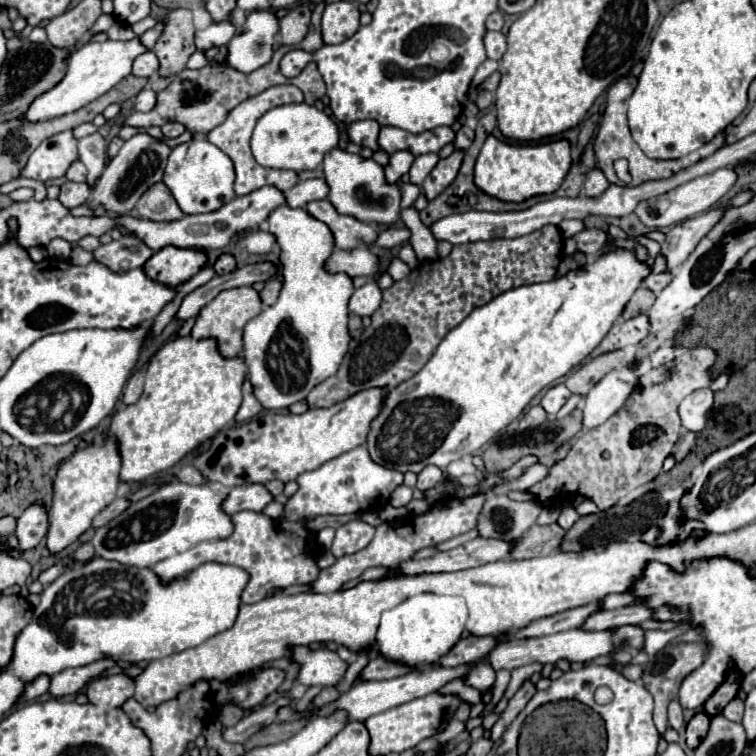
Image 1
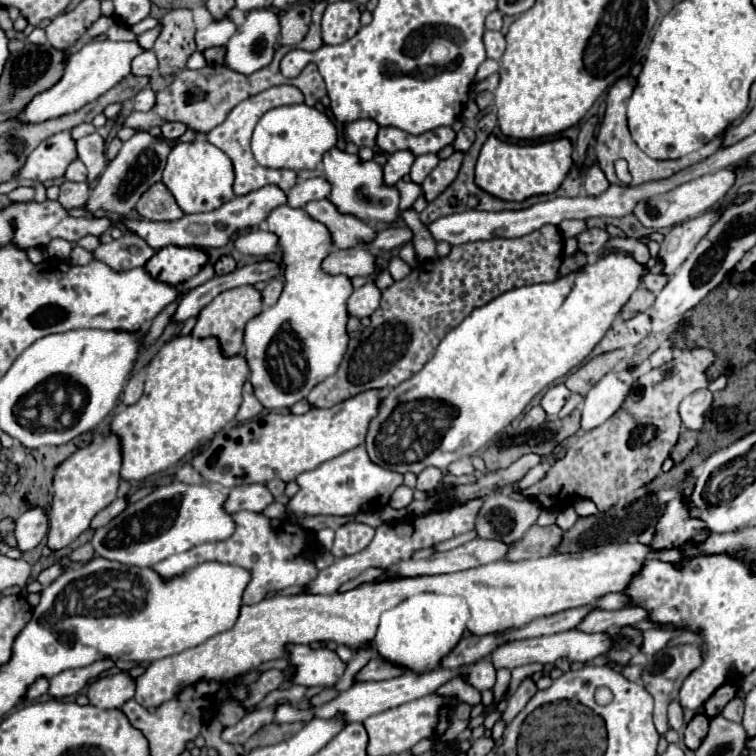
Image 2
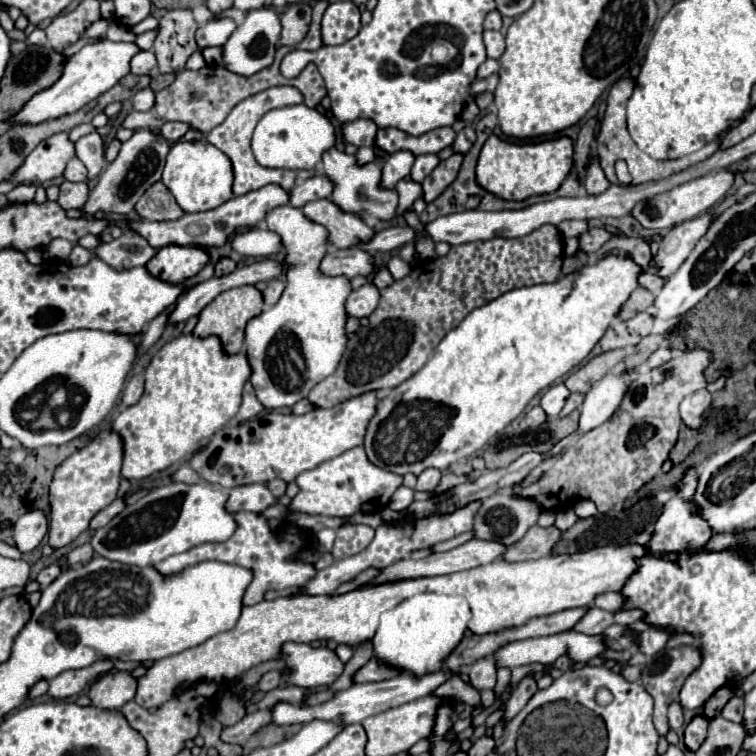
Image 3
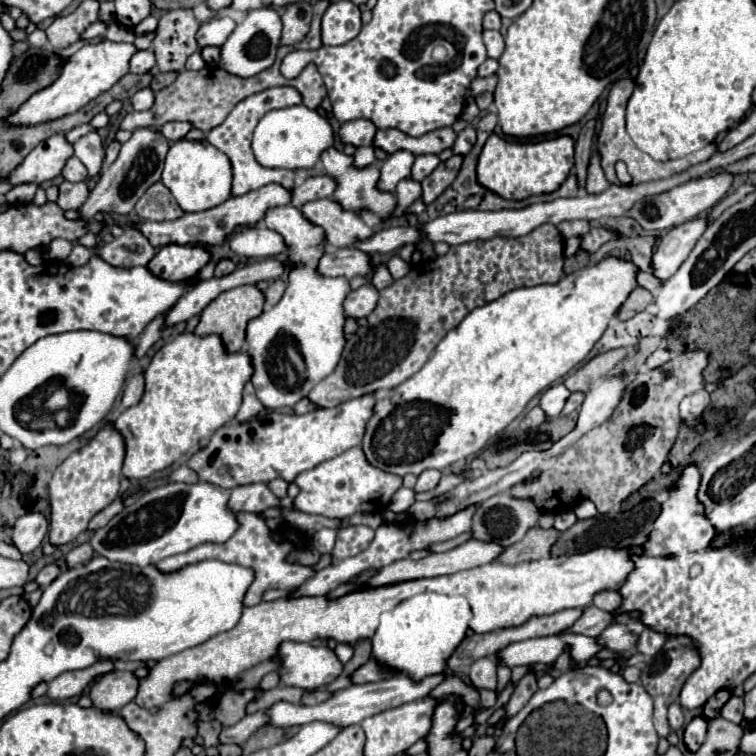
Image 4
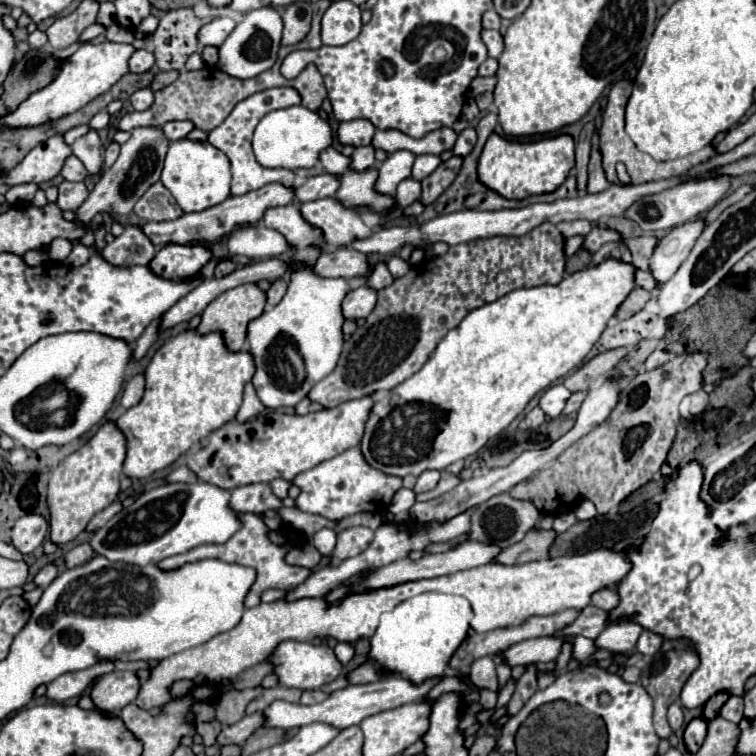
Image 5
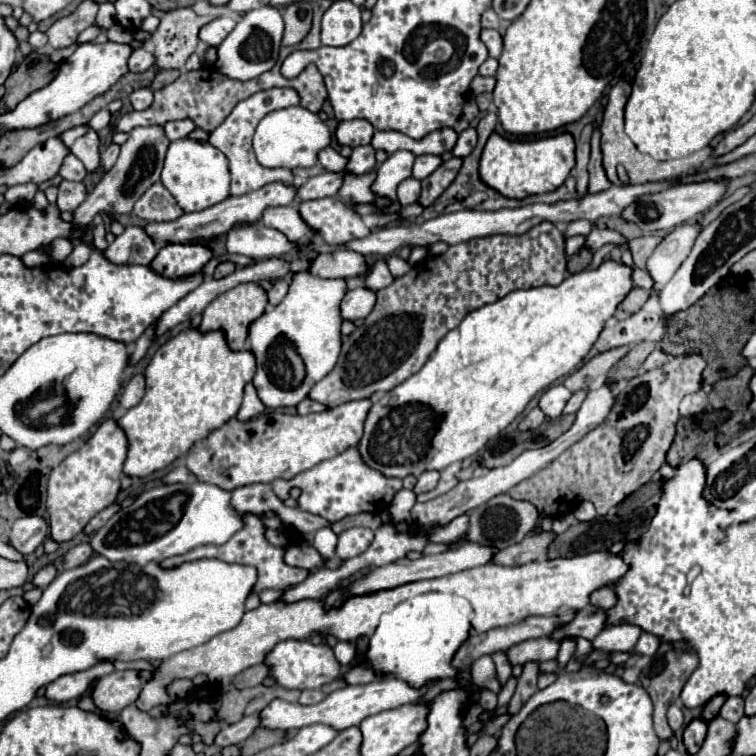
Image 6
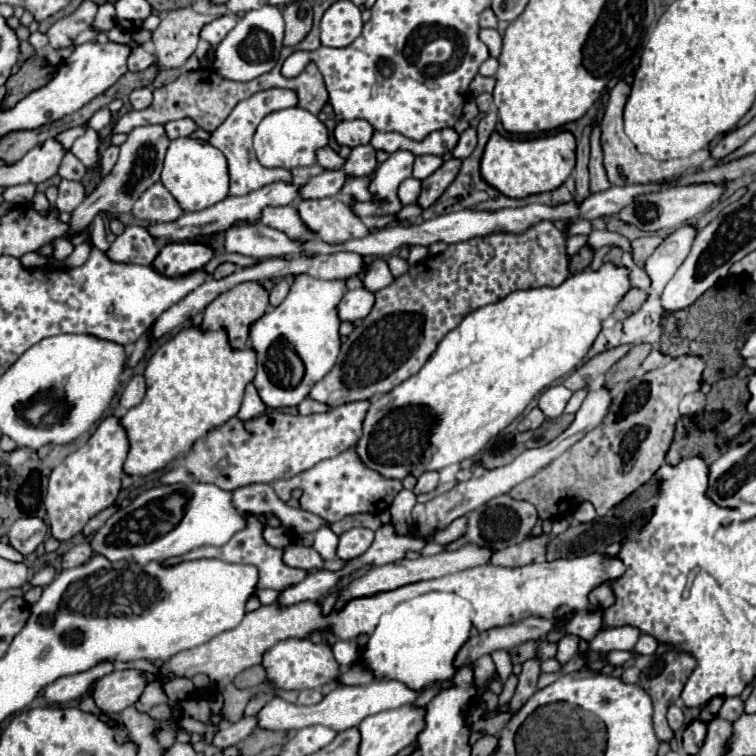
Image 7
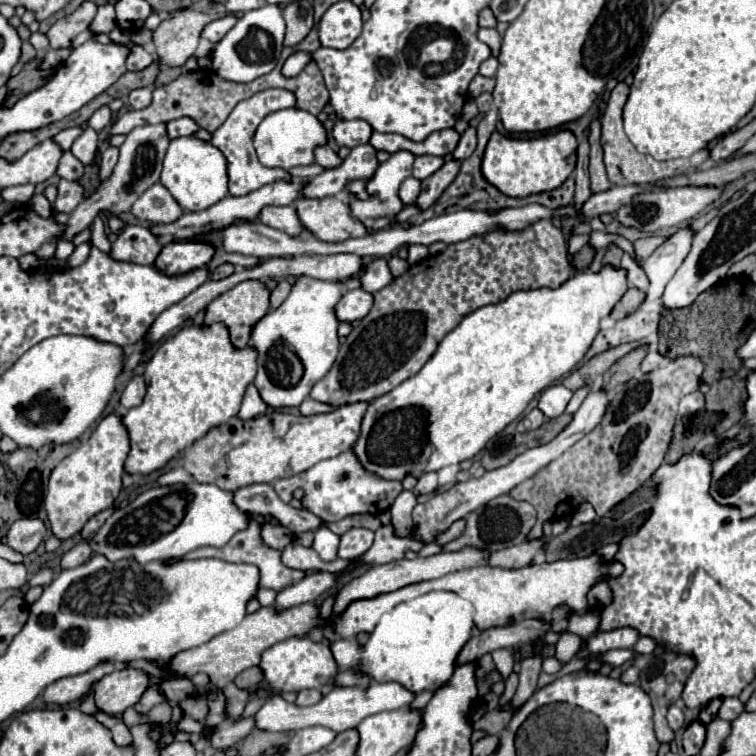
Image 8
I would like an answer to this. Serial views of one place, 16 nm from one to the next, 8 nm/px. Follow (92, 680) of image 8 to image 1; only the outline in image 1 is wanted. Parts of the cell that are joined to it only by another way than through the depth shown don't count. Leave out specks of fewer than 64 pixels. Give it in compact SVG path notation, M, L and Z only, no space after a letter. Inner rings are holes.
M106 658L106 660L98 660L98 662L92 662L92 664L82 666L82 668L68 668L64 672L52 676L50 694L54 698L78 694L86 686L86 682L98 678L102 672L106 672L112 666L114 666L114 662L110 658Z

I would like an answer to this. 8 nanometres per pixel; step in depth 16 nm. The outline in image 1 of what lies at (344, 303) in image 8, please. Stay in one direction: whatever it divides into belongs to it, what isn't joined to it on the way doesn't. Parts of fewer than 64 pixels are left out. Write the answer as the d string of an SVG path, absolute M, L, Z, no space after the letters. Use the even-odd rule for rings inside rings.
M370 280L362 288L354 290L348 302L348 310L350 314L364 318L364 316L370 316L380 306L380 300L382 300L382 290L378 288L376 280Z

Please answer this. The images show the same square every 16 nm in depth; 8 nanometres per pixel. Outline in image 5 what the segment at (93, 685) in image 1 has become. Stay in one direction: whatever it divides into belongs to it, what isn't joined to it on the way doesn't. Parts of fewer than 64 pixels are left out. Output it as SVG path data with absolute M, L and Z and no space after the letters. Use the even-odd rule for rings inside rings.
M110 672L98 678L92 686L92 700L98 710L118 714L124 706L132 704L140 692L140 680L136 672Z

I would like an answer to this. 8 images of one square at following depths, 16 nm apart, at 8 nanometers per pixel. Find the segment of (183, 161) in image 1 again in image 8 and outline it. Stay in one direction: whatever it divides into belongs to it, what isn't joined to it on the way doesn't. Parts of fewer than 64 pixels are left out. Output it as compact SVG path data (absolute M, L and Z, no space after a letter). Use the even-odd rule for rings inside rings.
M194 136L170 140L160 182L170 190L170 194L176 198L176 202L184 210L190 210L190 212L206 210L212 204L220 202L228 194L226 158L210 142L204 142L204 140L194 138Z

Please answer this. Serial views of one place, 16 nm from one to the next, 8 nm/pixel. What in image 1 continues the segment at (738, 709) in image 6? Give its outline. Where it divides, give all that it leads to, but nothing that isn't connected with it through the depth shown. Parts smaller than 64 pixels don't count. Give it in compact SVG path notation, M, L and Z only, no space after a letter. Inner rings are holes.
M734 698L726 704L726 708L722 710L722 716L732 720L732 722L742 722L742 714L744 714L744 702L740 698Z

